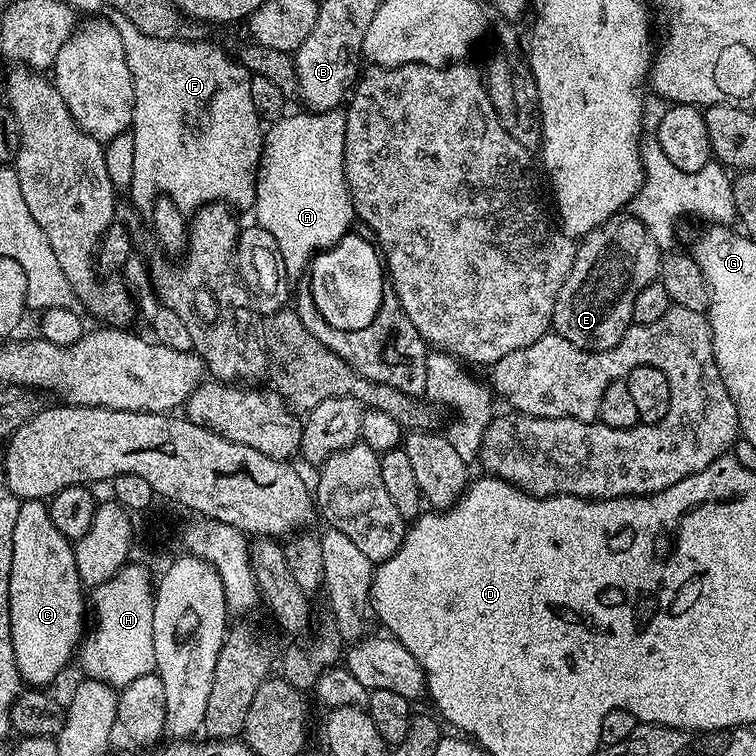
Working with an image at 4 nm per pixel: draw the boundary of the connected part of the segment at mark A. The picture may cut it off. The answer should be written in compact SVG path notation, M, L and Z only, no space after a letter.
M336 109L334 111L313 113L301 112L302 114L286 114L279 120L273 121L265 131L264 150L261 153L260 171L257 173L256 203L258 212L256 214L257 225L270 231L274 240L278 243L279 253L282 254L283 266L289 277L296 278L300 271L307 269L311 259L320 251L331 248L337 244L343 236L349 233L350 224L355 221L352 199L349 194L348 183L345 182L344 154L345 154L345 111Z

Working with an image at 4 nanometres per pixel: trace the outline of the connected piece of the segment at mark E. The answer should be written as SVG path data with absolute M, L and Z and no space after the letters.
M631 214L613 218L604 227L583 237L576 249L574 266L566 282L562 282L562 290L558 290L552 311L551 331L566 338L566 342L578 346L583 352L605 352L616 348L632 324L634 300L646 286L657 283L661 255L662 250L654 238L650 238L650 230L646 230L646 226Z

